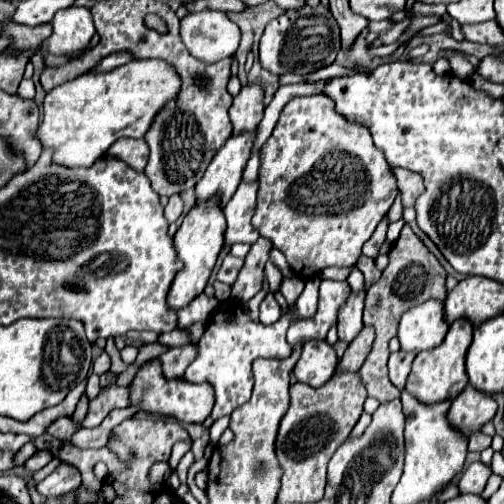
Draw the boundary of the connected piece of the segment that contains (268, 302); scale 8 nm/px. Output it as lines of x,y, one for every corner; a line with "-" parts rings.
269,292
260,304
260,322
262,324
274,324
278,318
280,318
280,306

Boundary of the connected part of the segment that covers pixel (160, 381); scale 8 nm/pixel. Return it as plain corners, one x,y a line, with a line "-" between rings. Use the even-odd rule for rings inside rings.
158,360
148,362
146,366
142,366
136,374
136,378
130,384
130,400
132,404
142,406
142,410
146,412
156,412
156,414
164,414
164,416
174,416
180,422
194,422
194,424
202,424
214,406
214,392
210,384
188,384
186,380
166,380
162,376
162,368

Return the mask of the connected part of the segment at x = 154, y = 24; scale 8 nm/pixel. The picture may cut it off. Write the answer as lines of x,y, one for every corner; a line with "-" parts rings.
150,14
150,16
146,16
146,18
144,18
144,24
146,24
150,30
156,30
158,34
166,34
166,32
168,32
168,28
166,28
166,22
164,22
160,16
154,16
154,14

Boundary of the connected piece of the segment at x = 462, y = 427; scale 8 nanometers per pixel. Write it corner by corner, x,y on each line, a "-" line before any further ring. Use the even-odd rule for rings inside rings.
470,384
452,400
452,408
448,412
448,420
464,434
480,432
480,426
494,418
496,400
484,392
476,392

